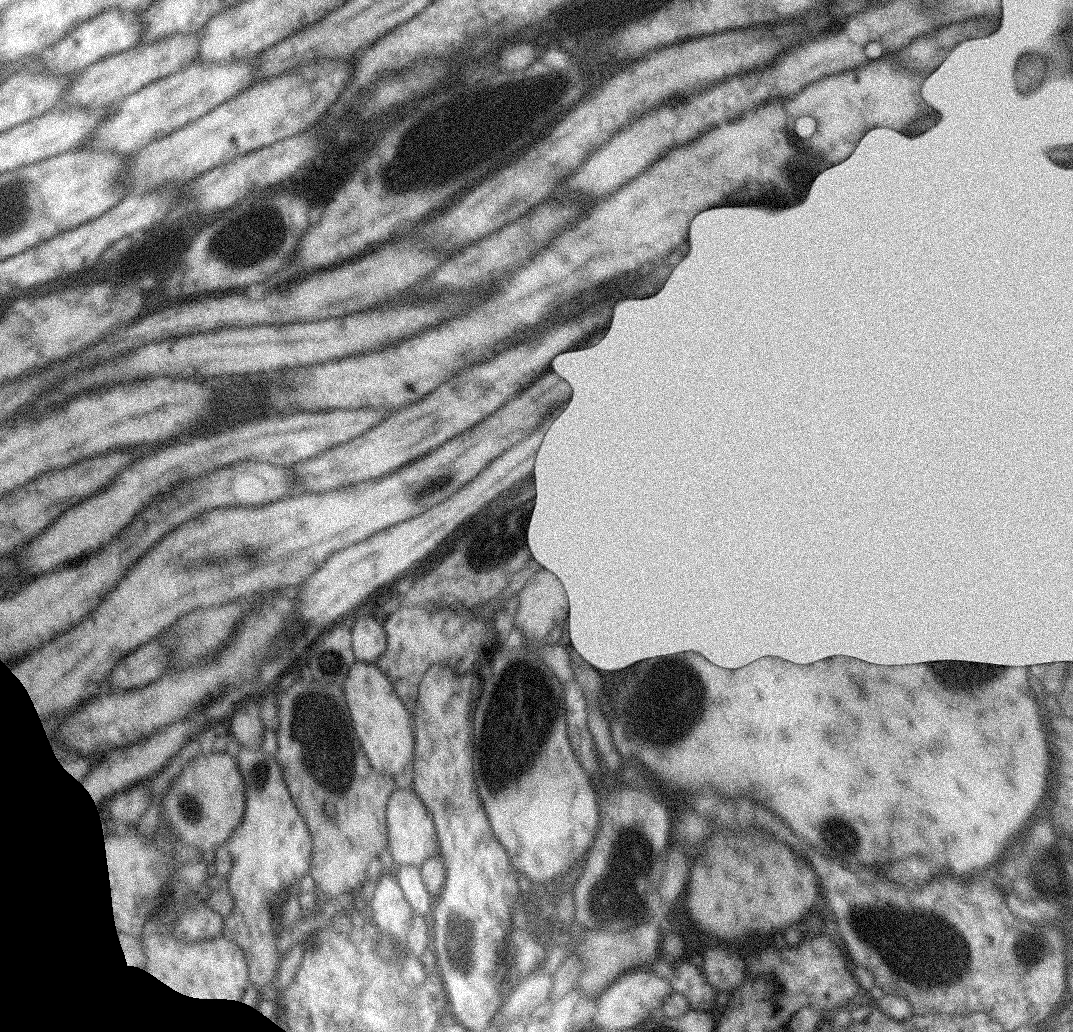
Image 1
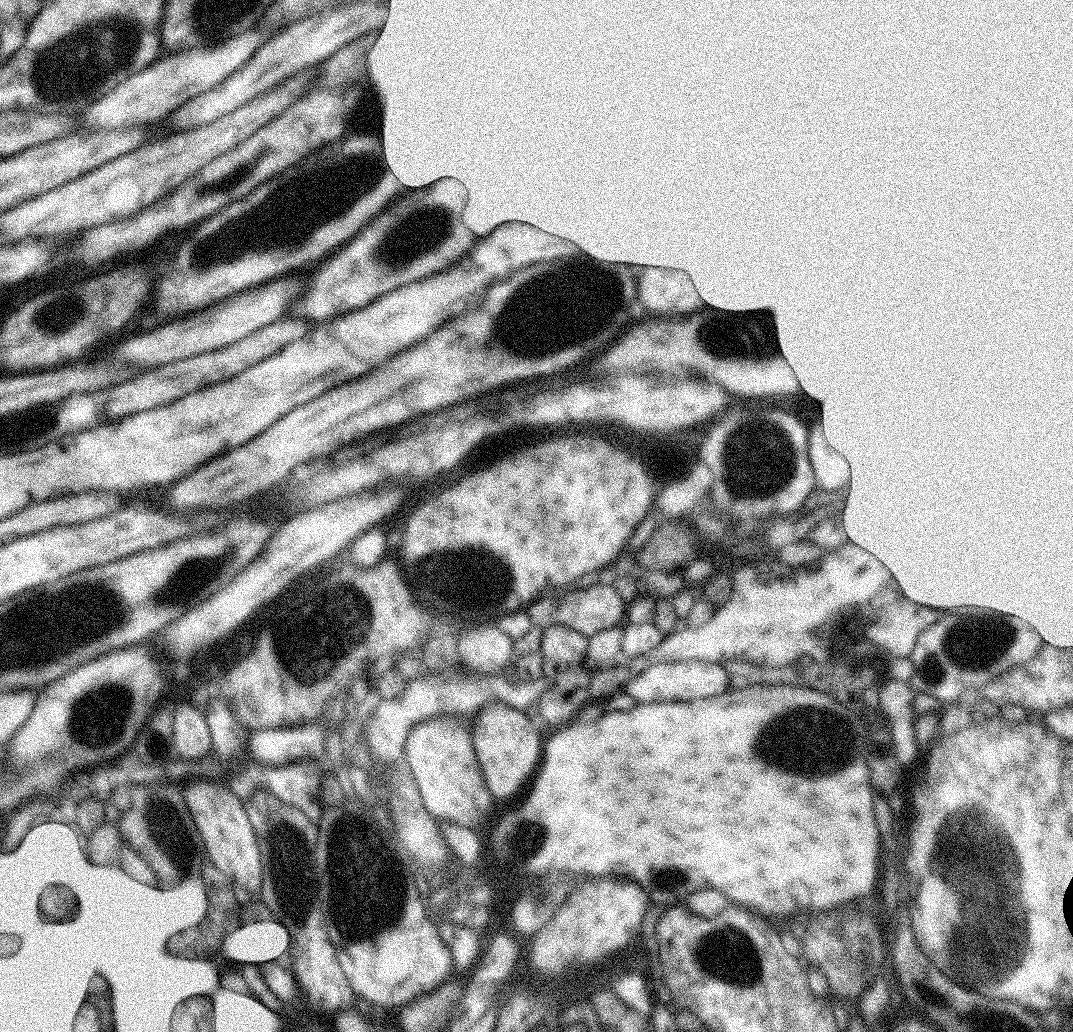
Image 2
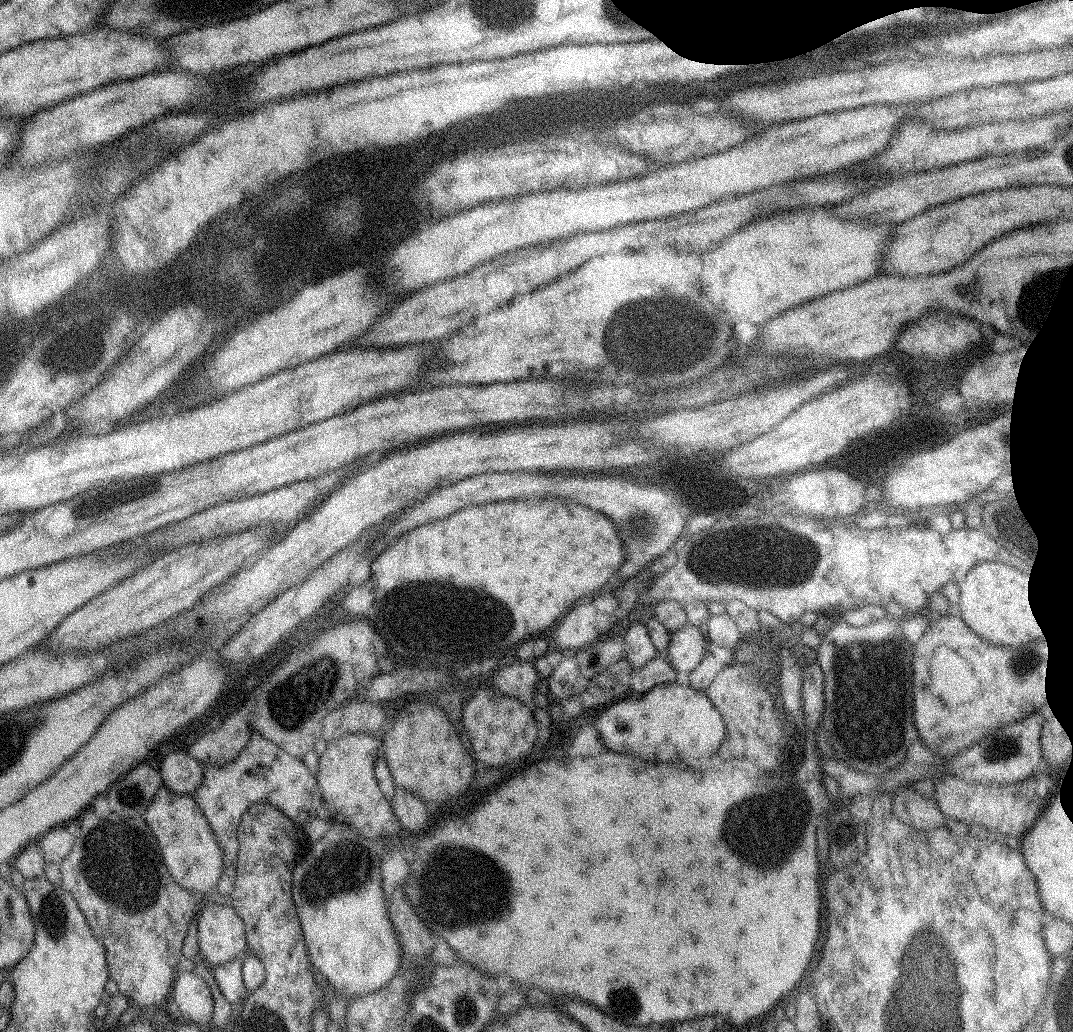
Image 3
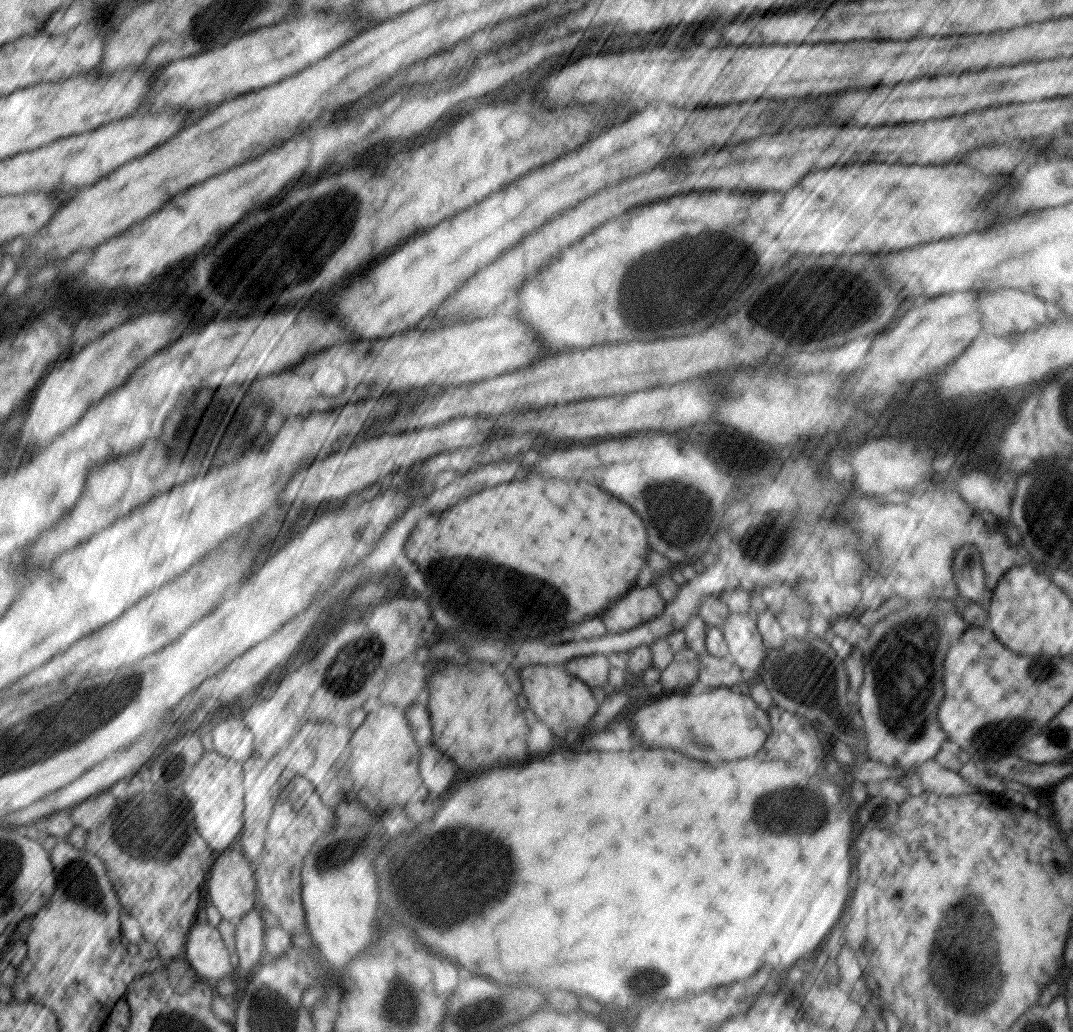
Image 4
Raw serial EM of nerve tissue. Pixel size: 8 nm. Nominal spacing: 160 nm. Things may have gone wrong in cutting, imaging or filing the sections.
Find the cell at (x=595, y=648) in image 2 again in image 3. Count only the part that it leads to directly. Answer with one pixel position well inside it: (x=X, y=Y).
(x=638, y=651)

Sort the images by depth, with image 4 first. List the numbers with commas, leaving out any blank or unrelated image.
4, 3, 1, 2

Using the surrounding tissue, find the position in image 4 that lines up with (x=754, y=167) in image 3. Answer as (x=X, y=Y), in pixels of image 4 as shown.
(x=787, y=110)

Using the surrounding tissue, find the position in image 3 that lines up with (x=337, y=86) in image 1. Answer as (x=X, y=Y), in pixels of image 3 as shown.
(x=194, y=141)

